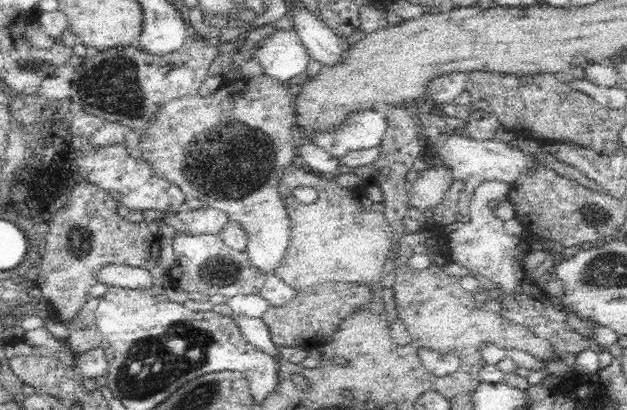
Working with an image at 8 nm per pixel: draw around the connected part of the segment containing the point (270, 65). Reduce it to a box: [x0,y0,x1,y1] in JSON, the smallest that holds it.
[248,29,310,83]

